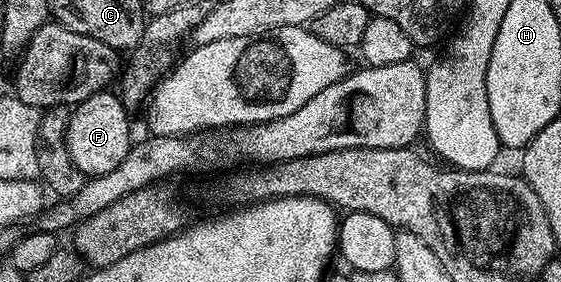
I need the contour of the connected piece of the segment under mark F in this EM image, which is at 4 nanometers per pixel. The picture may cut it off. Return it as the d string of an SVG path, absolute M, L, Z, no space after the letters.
M110 92L93 93L91 97L82 101L81 104L73 106L70 114L70 122L68 123L66 133L67 149L71 153L72 163L87 178L99 177L108 171L113 171L124 159L124 155L128 155L132 144L132 138L130 138L131 114L126 106L122 104L121 96L117 92Z

